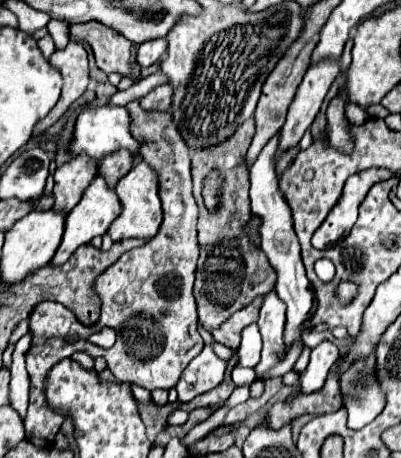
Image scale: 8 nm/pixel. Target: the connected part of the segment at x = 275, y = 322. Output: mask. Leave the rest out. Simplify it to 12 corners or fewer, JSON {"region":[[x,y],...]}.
{"region":[[265,295],[257,327],[263,353],[255,373],[277,365],[285,327],[285,303]]}

